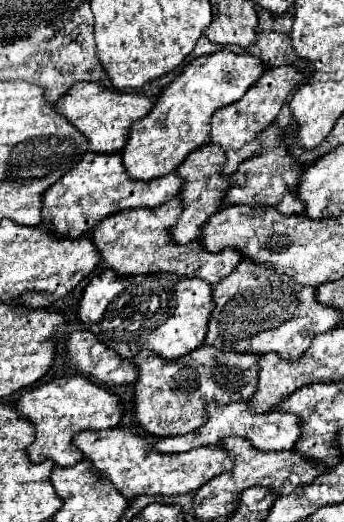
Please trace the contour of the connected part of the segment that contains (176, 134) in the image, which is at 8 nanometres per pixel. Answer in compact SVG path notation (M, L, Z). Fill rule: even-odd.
M226 48L192 60L184 72L158 96L154 108L142 120L136 120L128 144L122 150L128 176L152 180L174 172L182 160L210 140L210 118L216 110L240 100L264 74L264 62L248 54L234 54Z

